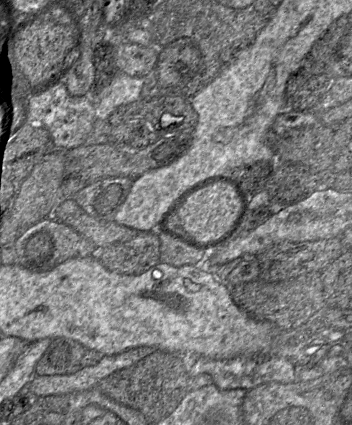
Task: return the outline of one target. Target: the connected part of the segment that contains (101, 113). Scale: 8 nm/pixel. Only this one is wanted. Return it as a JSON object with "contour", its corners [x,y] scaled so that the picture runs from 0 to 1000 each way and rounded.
{"contour":[[[332,165],[301,202],[278,205],[264,219],[273,280],[307,282],[338,252],[401,233],[409,195],[409,181],[366,179]]]}

